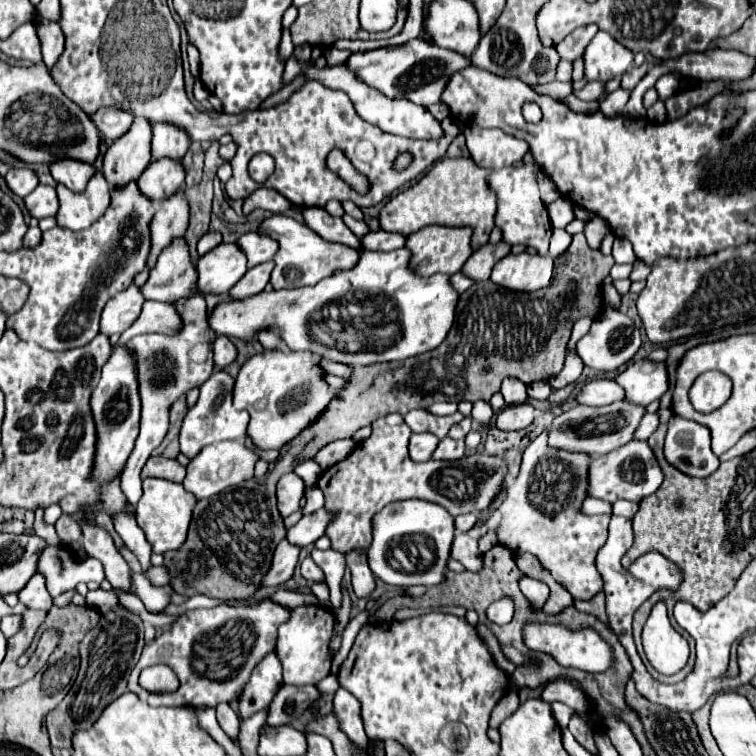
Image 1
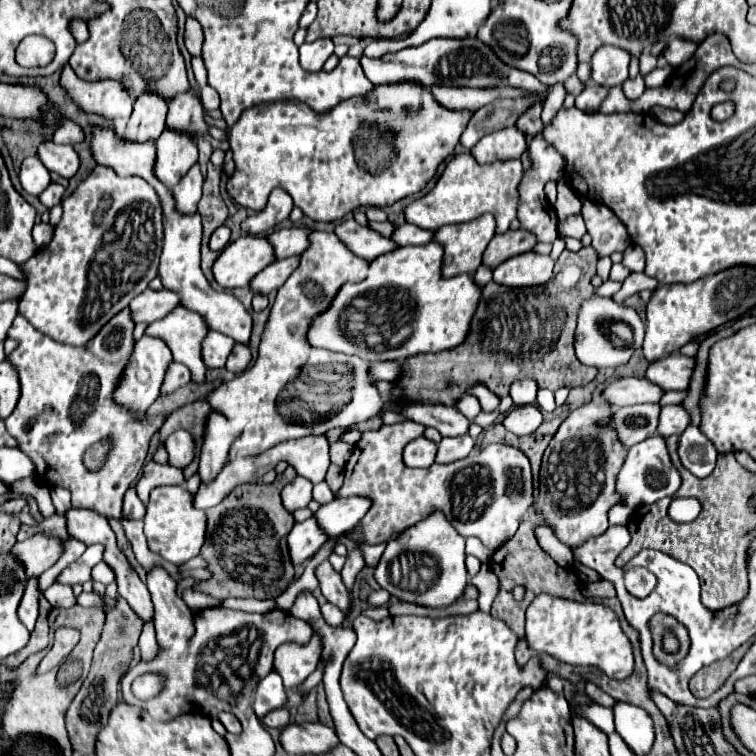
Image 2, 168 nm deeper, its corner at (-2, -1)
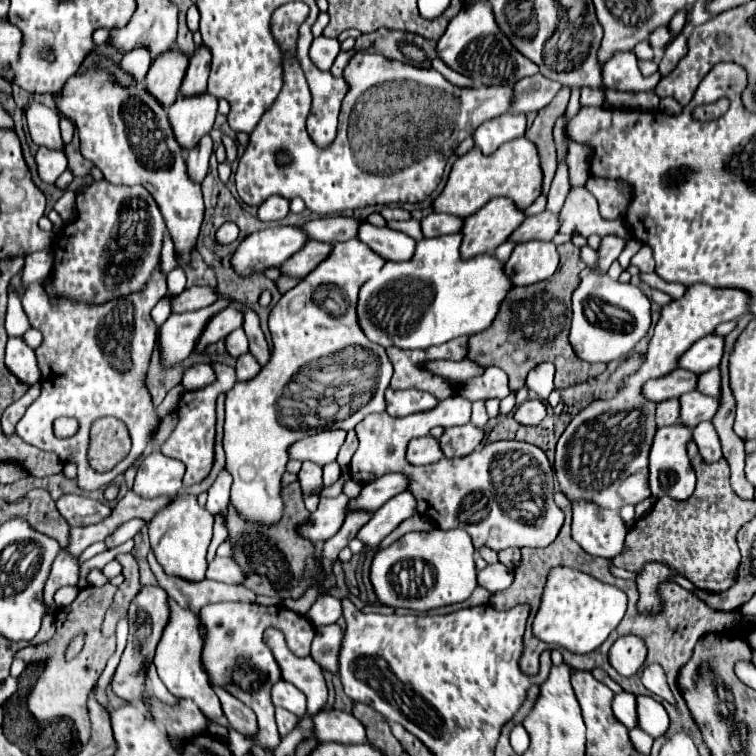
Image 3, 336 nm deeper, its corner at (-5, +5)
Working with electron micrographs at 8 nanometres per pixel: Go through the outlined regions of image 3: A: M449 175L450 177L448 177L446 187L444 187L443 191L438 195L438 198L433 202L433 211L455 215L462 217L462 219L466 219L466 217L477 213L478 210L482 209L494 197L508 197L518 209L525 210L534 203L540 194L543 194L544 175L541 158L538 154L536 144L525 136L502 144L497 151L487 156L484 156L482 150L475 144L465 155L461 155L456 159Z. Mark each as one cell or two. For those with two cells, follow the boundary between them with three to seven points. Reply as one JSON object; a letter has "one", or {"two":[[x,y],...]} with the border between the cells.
{"A":"one"}

